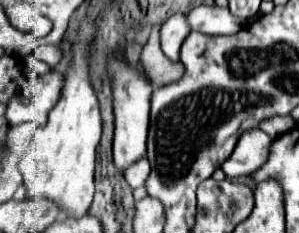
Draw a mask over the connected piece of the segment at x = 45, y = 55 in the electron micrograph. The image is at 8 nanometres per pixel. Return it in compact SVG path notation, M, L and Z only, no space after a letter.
M55 45L39 46L36 49L35 56L52 68L60 62L62 52L60 48Z

